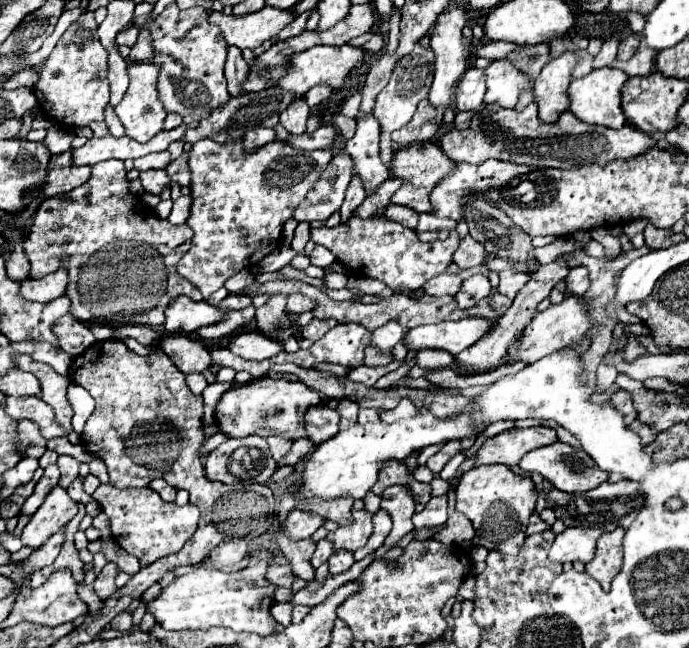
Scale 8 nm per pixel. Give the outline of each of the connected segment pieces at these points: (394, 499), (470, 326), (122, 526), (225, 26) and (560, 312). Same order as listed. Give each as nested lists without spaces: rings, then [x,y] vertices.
[[[394,484],[382,492],[382,508],[392,516],[394,528],[384,540],[386,546],[394,546],[404,534],[412,532],[412,514],[414,514],[414,498],[406,486]]]
[[[462,318],[458,322],[440,322],[430,326],[416,326],[404,338],[410,350],[422,348],[440,348],[450,354],[460,354],[462,350],[470,348],[482,336],[490,332],[494,326],[488,318]]]
[[[100,484],[92,498],[102,506],[102,512],[110,518],[110,530],[114,542],[128,554],[140,560],[140,566],[178,552],[184,542],[196,532],[200,510],[194,504],[178,506],[176,502],[164,502],[152,488],[126,488],[118,490],[110,484]]]
[[[264,6],[258,12],[246,16],[228,16],[224,12],[214,12],[210,22],[222,28],[222,34],[230,46],[258,48],[262,42],[276,38],[278,32],[296,18],[294,10],[278,10],[274,6]]]
[[[570,296],[570,298],[564,298],[564,302],[556,304],[556,306],[548,306],[542,314],[536,314],[534,320],[524,328],[522,332],[522,340],[518,344],[518,354],[516,358],[518,360],[512,360],[508,354],[504,356],[504,364],[514,364],[514,362],[524,362],[526,366],[538,362],[540,358],[552,354],[552,352],[558,352],[558,350],[564,350],[564,348],[572,348],[576,346],[582,336],[590,330],[590,320],[586,316],[586,306],[580,304],[580,298],[576,296]]]

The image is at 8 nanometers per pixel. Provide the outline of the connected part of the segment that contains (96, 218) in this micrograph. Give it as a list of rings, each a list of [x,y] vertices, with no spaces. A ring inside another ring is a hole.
[[[106,160],[92,166],[92,176],[86,184],[68,192],[66,198],[48,198],[34,214],[30,234],[24,240],[24,252],[30,260],[30,276],[42,278],[60,268],[68,270],[70,284],[66,296],[72,300],[70,312],[84,324],[144,324],[160,326],[164,322],[164,310],[176,296],[190,296],[204,300],[186,278],[176,270],[178,260],[190,248],[190,228],[186,224],[172,226],[168,220],[160,220],[156,212],[142,202],[142,198],[128,192],[128,180],[122,160]]]

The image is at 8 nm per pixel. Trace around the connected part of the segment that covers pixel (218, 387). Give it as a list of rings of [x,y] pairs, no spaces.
[[[216,382],[216,384],[210,384],[206,386],[206,390],[202,392],[202,398],[204,398],[204,416],[206,416],[206,436],[218,432],[218,426],[214,422],[214,410],[216,410],[216,402],[220,400],[220,396],[230,390],[236,382]]]

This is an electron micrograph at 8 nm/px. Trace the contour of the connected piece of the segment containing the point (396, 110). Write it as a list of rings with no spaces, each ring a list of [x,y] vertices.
[[[418,43],[414,46],[414,50],[406,56],[402,56],[398,60],[398,64],[392,70],[390,82],[388,86],[382,90],[382,94],[378,94],[376,98],[376,108],[374,108],[374,118],[380,124],[380,158],[382,162],[390,168],[390,162],[394,158],[394,148],[392,148],[392,138],[390,134],[398,128],[402,128],[404,124],[410,122],[412,114],[416,112],[416,106],[428,96],[428,90],[432,86],[432,78],[434,78],[434,54],[430,48],[422,48]]]

